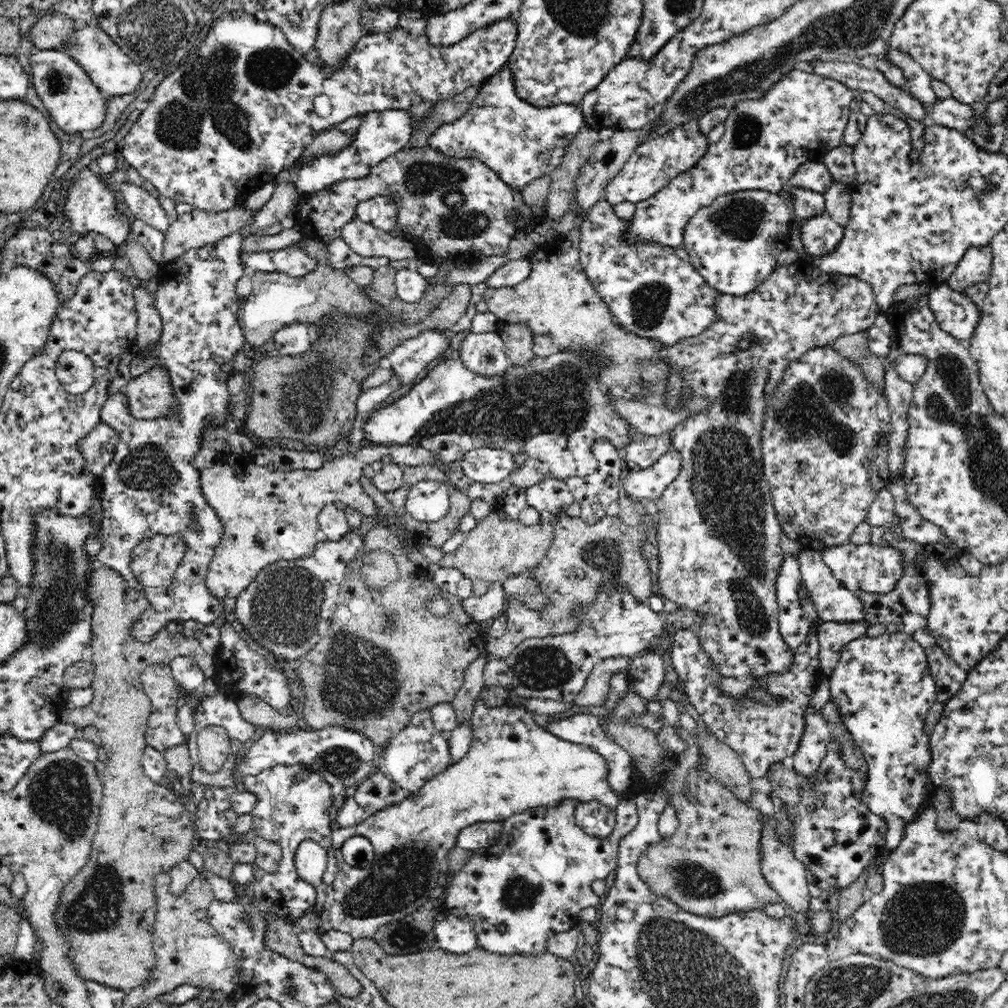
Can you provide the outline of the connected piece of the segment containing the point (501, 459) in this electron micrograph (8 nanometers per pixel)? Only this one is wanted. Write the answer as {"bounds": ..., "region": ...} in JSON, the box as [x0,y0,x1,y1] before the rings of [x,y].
{"bounds":[462,451,514,482],"region":[[[471,451],[462,460],[464,474],[476,482],[500,482],[514,469],[514,455],[508,452]]]}

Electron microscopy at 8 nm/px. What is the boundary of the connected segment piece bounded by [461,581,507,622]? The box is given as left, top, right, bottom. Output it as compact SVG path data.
M492 582L485 594L471 595L466 599L461 599L463 609L467 611L475 621L486 621L490 618L496 618L504 610L506 605L505 594L503 593L503 583Z

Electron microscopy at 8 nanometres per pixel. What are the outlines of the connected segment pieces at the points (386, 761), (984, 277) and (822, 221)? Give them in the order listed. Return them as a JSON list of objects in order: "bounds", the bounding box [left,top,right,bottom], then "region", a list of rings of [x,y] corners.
[{"bounds":[376,709,451,794],"region":[[[424,709],[415,712],[409,723],[380,749],[376,767],[408,794],[415,794],[428,779],[446,770],[451,763],[448,734],[436,730],[431,709]]]},{"bounds":[946,245,992,295],"region":[[[990,245],[983,246],[983,248],[970,248],[967,250],[966,256],[956,265],[954,273],[948,277],[946,284],[952,290],[966,295],[964,288],[989,280],[991,266],[992,249]]]},{"bounds":[801,210,843,256],"region":[[[824,210],[815,217],[801,218],[801,241],[806,252],[822,256],[832,252],[843,237],[843,226],[839,225]]]}]

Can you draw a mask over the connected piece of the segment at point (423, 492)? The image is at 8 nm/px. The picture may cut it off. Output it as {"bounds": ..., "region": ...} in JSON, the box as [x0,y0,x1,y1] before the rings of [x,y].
{"bounds":[407,481,449,523],"region":[[[418,481],[409,488],[407,512],[409,517],[424,523],[440,520],[449,510],[449,494],[444,482]]]}

